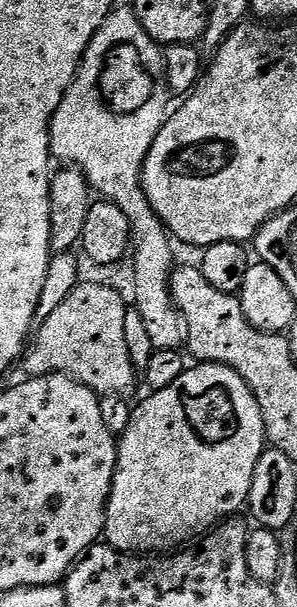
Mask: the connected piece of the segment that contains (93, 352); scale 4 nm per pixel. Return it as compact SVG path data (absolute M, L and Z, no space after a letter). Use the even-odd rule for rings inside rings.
M83 280L72 291L72 295L68 295L68 299L64 299L64 303L60 303L60 307L56 307L56 311L52 311L52 315L48 315L48 319L37 326L24 357L27 374L30 377L42 377L46 373L64 373L80 384L87 385L99 395L125 394L126 389L133 387L136 376L132 359L128 355L127 340L124 337L127 308L127 298L125 301L112 286L101 285L98 281Z

